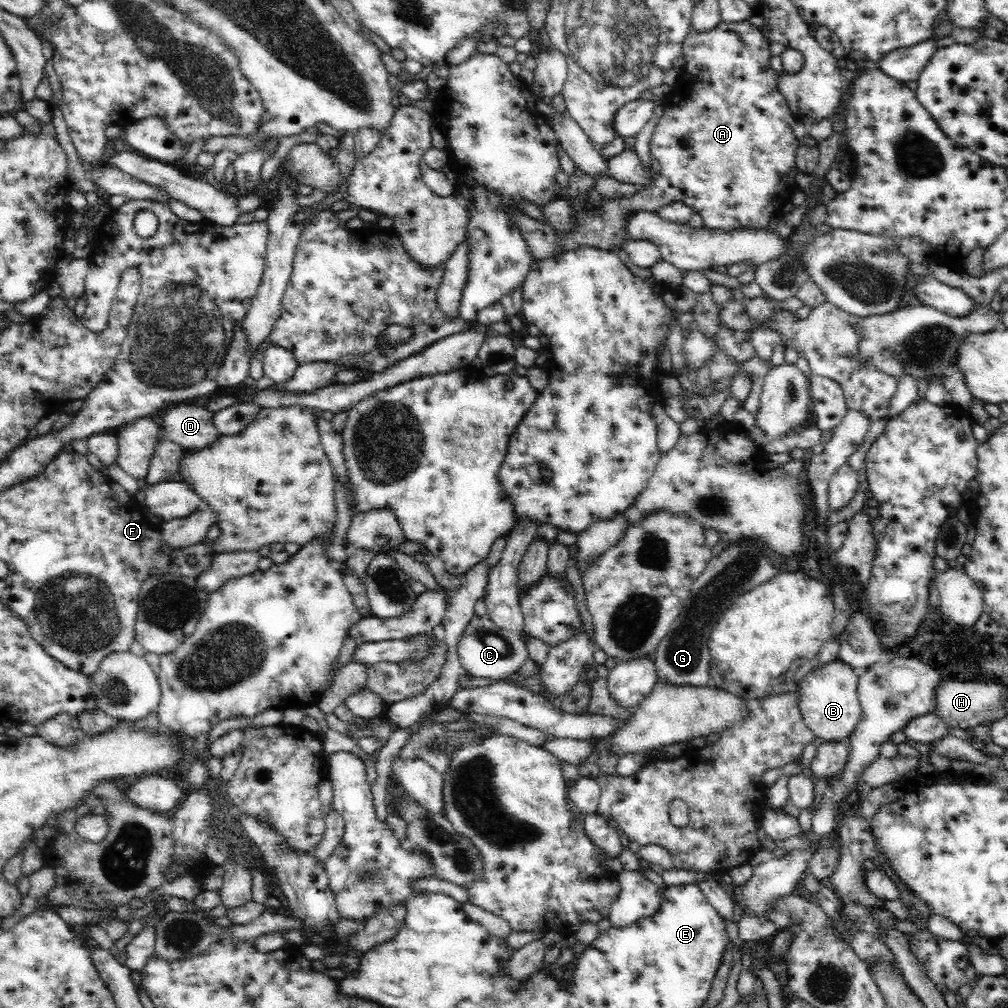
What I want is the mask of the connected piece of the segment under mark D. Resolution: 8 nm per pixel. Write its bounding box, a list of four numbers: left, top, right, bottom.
[160,404,220,452]

